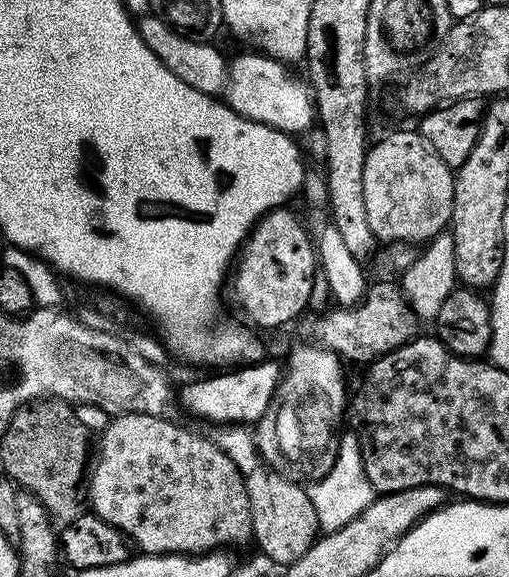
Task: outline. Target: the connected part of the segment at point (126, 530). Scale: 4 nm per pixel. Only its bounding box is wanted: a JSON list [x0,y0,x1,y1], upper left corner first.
[88,414,254,554]

